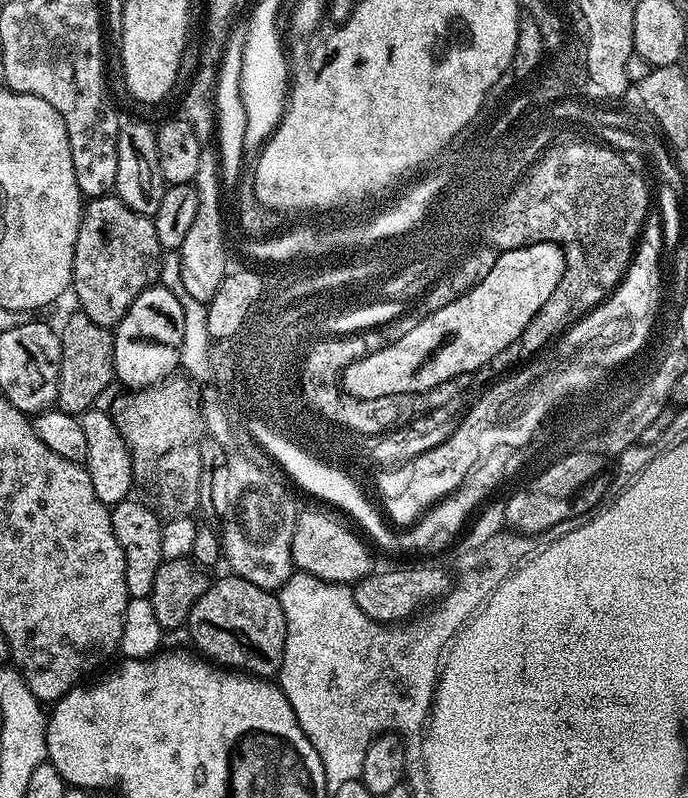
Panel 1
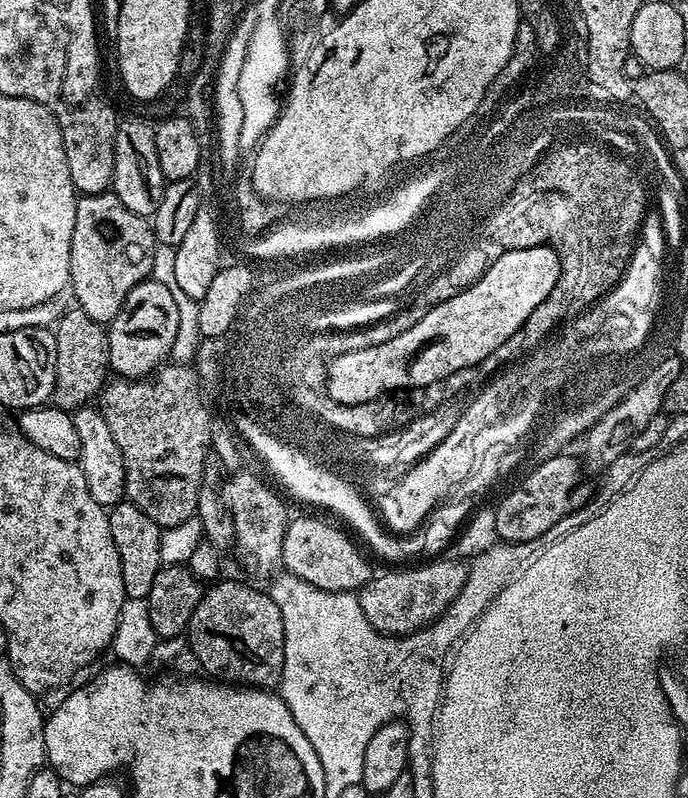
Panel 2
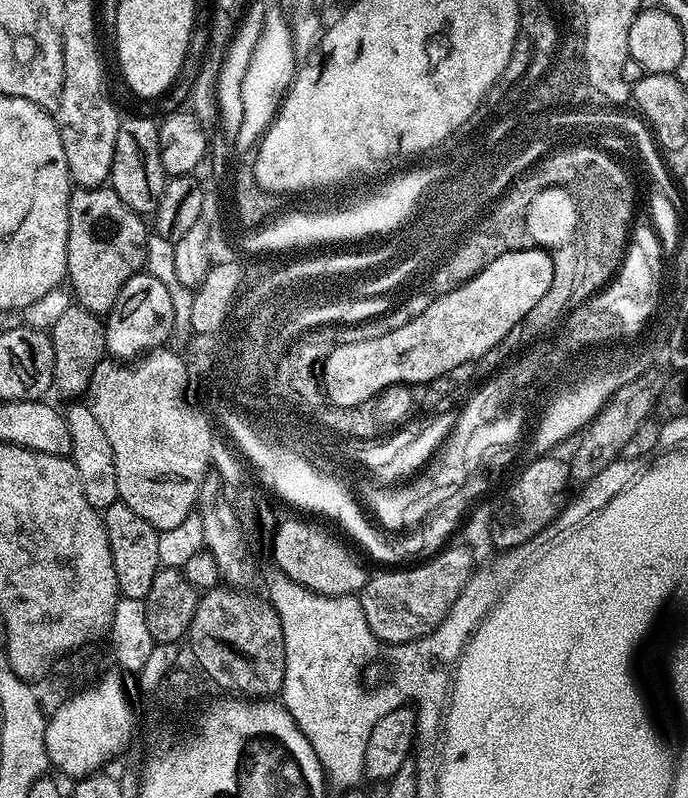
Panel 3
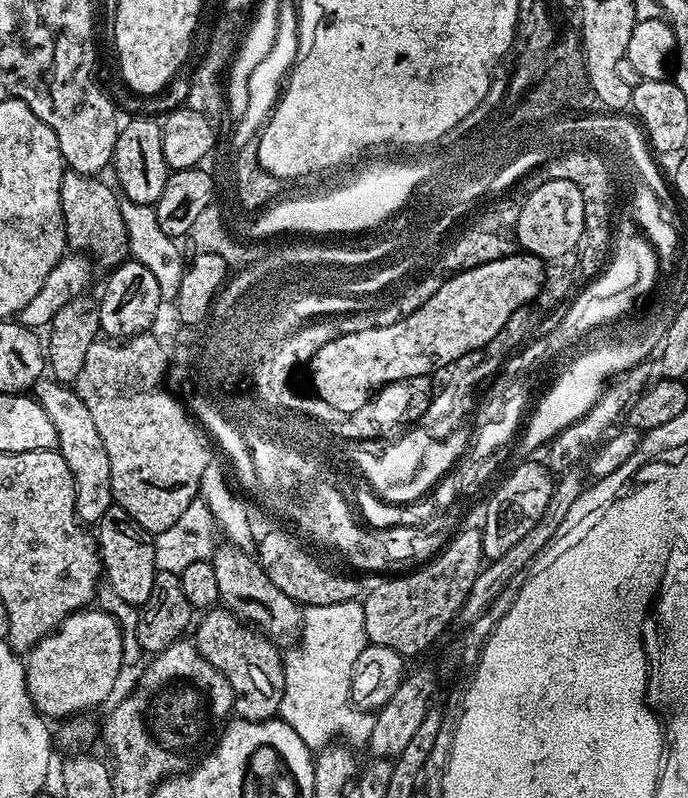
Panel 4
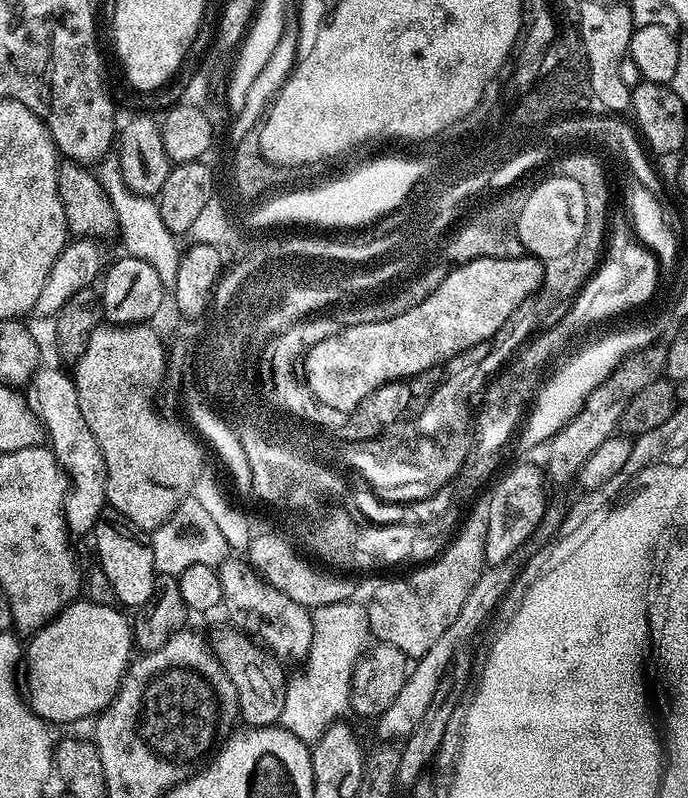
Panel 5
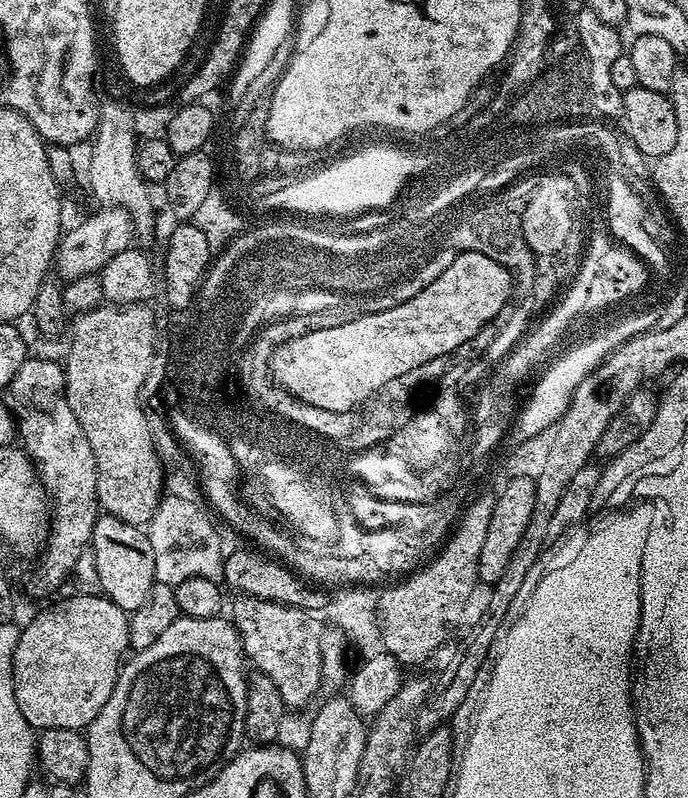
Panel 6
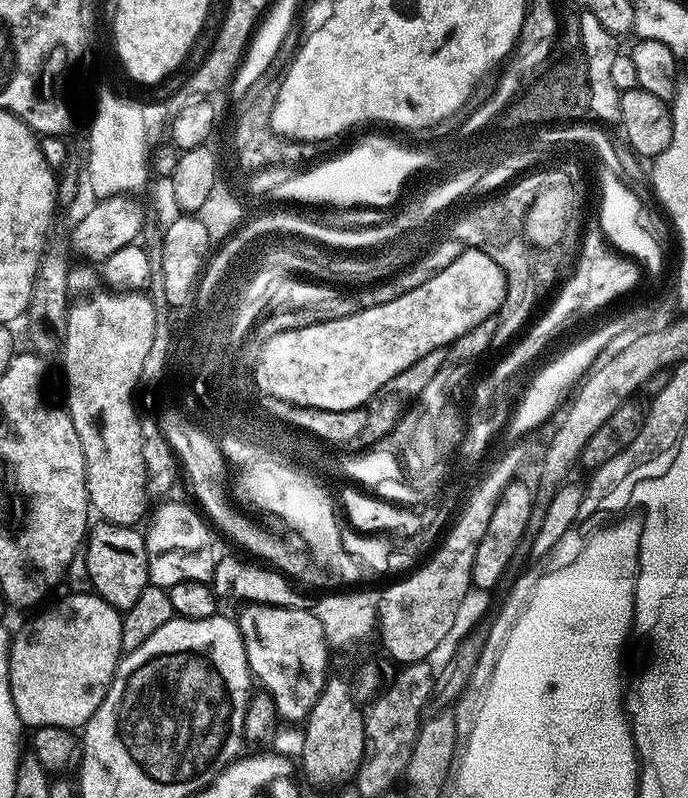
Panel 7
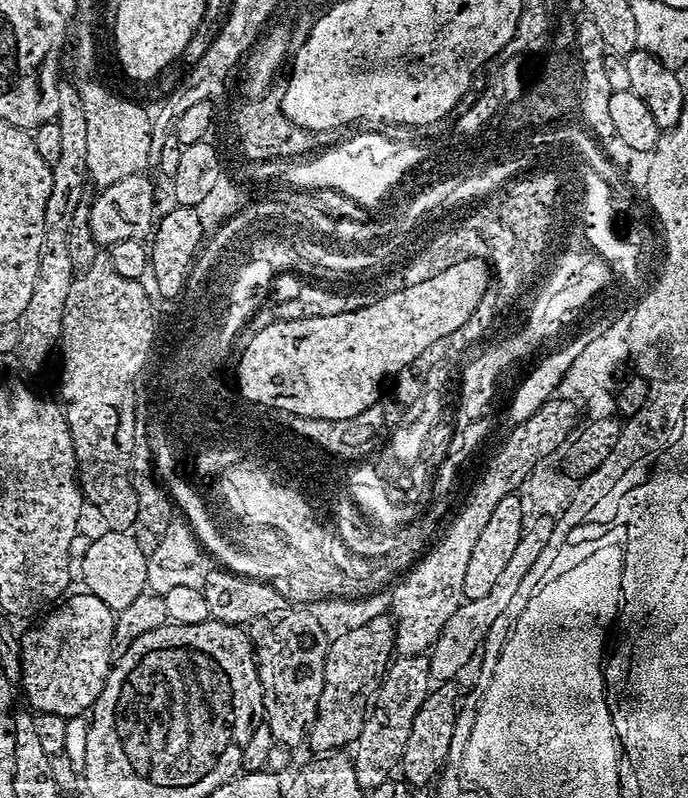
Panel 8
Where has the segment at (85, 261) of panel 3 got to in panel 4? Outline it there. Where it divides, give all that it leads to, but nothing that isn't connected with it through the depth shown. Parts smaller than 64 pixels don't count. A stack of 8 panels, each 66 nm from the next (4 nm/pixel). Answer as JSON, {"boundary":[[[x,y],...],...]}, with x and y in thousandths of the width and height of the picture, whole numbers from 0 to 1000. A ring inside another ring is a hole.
{"boundary":[[[94,214],[87,239],[93,299],[100,312],[126,313],[144,335],[147,331],[153,338],[163,338],[179,331],[188,320],[186,293],[174,262],[176,247],[161,229],[150,231],[148,227],[150,224],[137,221]]]}

